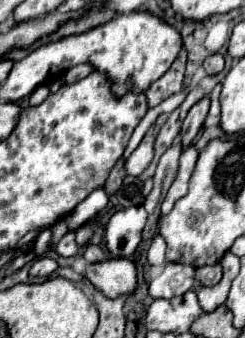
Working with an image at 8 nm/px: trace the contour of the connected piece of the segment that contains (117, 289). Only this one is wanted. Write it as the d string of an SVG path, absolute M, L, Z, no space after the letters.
M107 259L91 265L85 277L109 299L131 295L137 289L137 269L129 259Z

